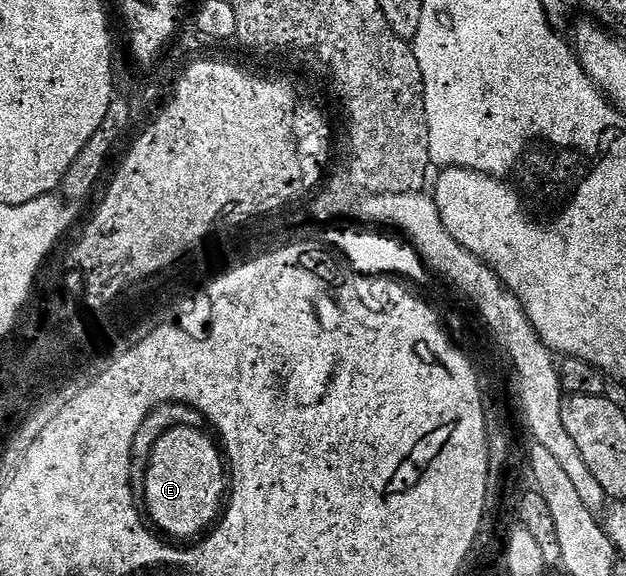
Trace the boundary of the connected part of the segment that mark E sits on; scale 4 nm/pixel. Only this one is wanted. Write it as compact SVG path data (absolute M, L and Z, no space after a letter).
M177 426L168 429L152 449L146 471L146 501L143 504L148 518L163 531L166 536L179 541L187 541L204 534L217 520L223 509L227 493L227 467L218 447L200 428Z

